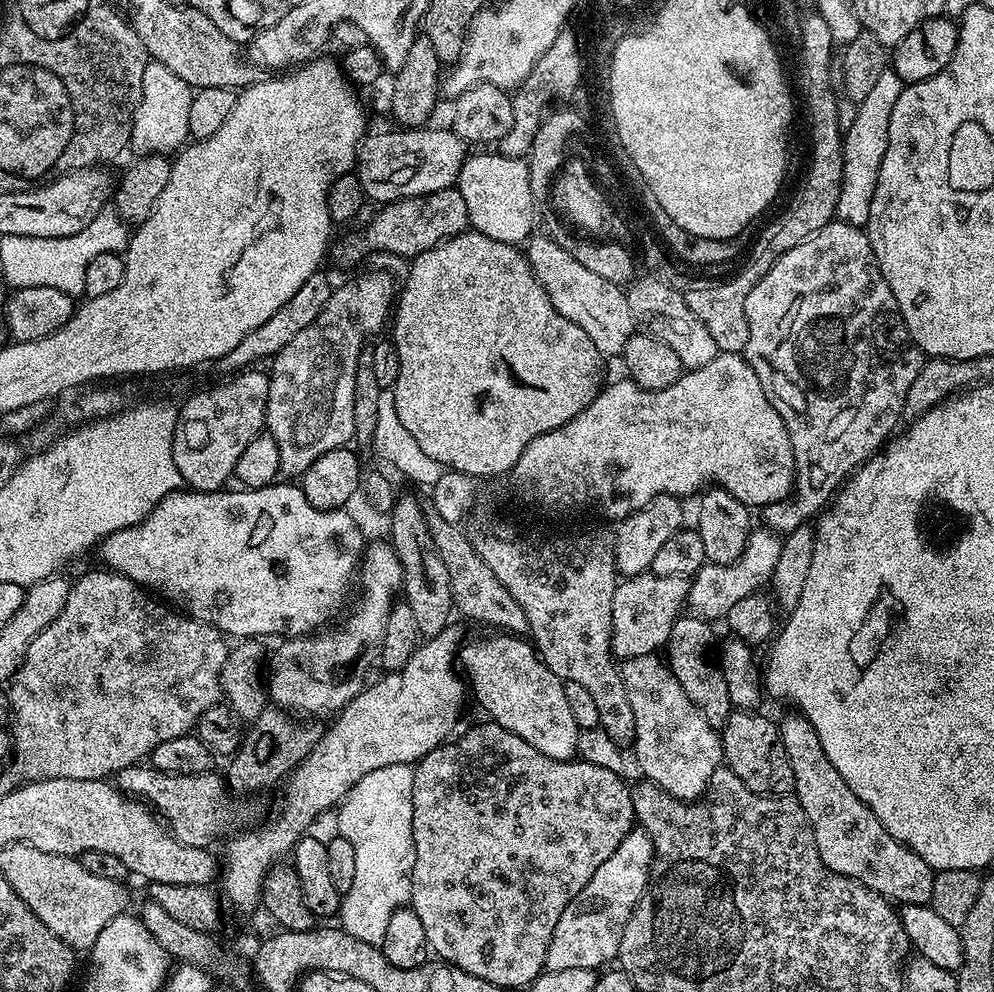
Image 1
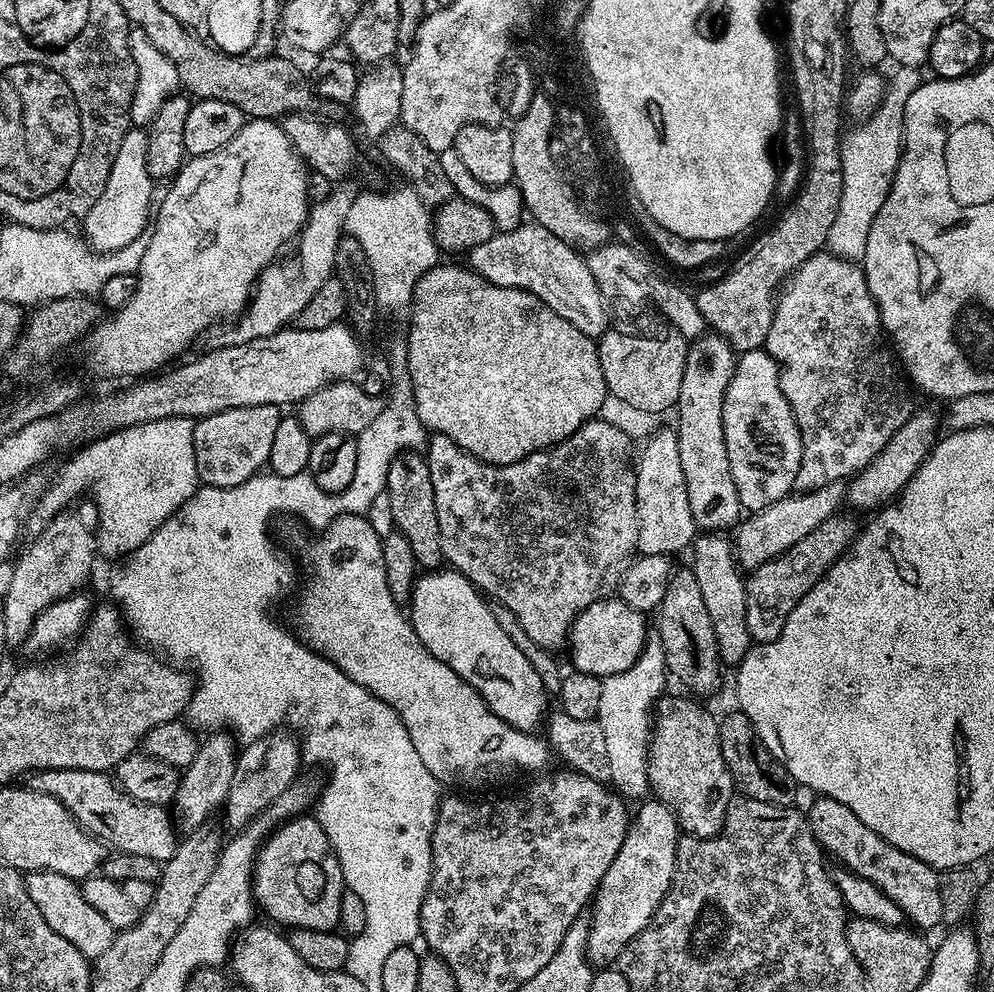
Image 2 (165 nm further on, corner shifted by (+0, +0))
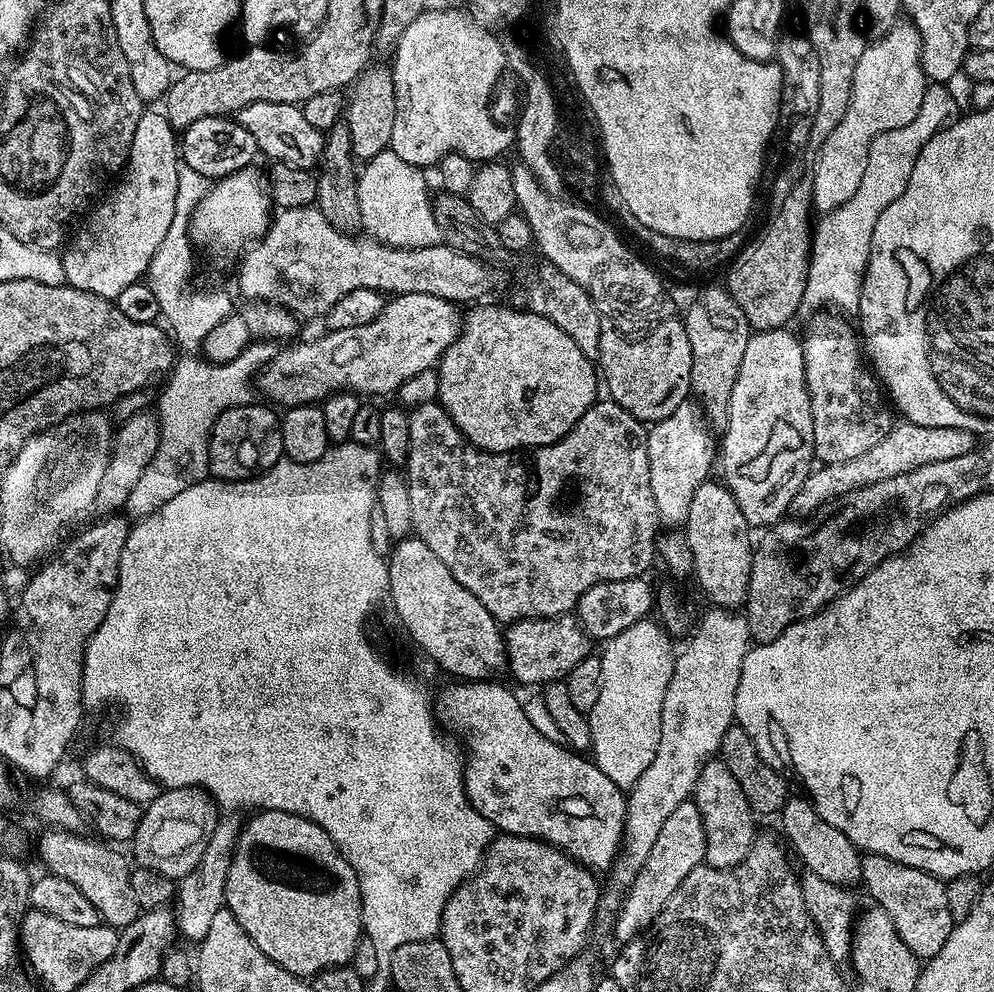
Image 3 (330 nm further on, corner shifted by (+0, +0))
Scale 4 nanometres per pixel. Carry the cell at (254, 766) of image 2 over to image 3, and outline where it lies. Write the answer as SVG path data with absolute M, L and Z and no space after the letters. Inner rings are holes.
M228 814L217 823L210 842L206 842L202 862L198 862L198 866L194 866L194 870L179 881L174 897L174 911L176 913L176 930L183 939L185 936L186 939L193 940L193 942L204 940L206 933L210 931L214 914L218 914L218 910L225 907L226 874L230 870L230 862L236 849L236 840L240 837L242 827L241 821L238 822L236 819L235 815Z

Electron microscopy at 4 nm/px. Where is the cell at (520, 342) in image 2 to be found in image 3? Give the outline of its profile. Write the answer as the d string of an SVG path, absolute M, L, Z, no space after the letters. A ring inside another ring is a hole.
M481 303L479 306L481 308L476 308L472 313L465 315L462 320L462 327L460 329L460 333L458 334L458 338L454 338L454 342L449 346L444 353L440 356L440 362L438 367L436 368L436 373L438 374L438 403L441 404L442 407L446 410L446 414L450 414L450 418L456 423L458 426L458 430L468 439L468 441L475 446L475 448L481 448L484 452L510 452L513 454L519 453L521 450L531 450L533 448L541 448L542 446L546 446L547 444L553 444L554 442L558 442L571 430L571 428L578 422L578 418L582 418L582 414L586 414L586 410L591 408L593 404L597 403L598 396L596 396L596 384L598 388L598 372L597 369L593 366L593 363L590 361L590 358L584 354L582 354L582 350L578 350L578 342L574 342L574 338L570 338L570 334L566 334L564 330L562 330L559 326L557 326L554 322L550 322L550 318L546 318L545 316L540 316L536 312L529 312L525 310L523 307L515 306L516 308L507 308L504 304L484 304Z

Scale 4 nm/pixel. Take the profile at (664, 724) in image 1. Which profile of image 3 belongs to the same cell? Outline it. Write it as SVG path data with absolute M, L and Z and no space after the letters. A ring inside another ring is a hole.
M713 758L702 766L702 774L698 774L694 799L698 806L698 814L702 814L702 826L706 830L704 863L712 868L737 868L750 854L752 844L758 835L758 829L756 829L758 820L752 811L750 802L746 802L746 794L742 794L742 786L738 786L734 774L730 774L730 770L726 770L723 760Z

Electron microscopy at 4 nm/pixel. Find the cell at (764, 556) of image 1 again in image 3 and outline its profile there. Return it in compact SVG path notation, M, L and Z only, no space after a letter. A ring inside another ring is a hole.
M907 422L897 423L890 430L890 434L886 434L886 438L878 442L878 446L866 450L866 454L858 454L858 458L850 458L847 462L813 467L808 477L796 489L790 509L791 515L796 518L811 517L823 509L820 508L823 504L831 505L837 498L862 490L874 482L882 482L886 478L894 478L910 470L918 470L918 466L926 466L930 462L946 462L946 458L962 458L962 454L972 451L973 447L974 437L966 430L918 426Z

